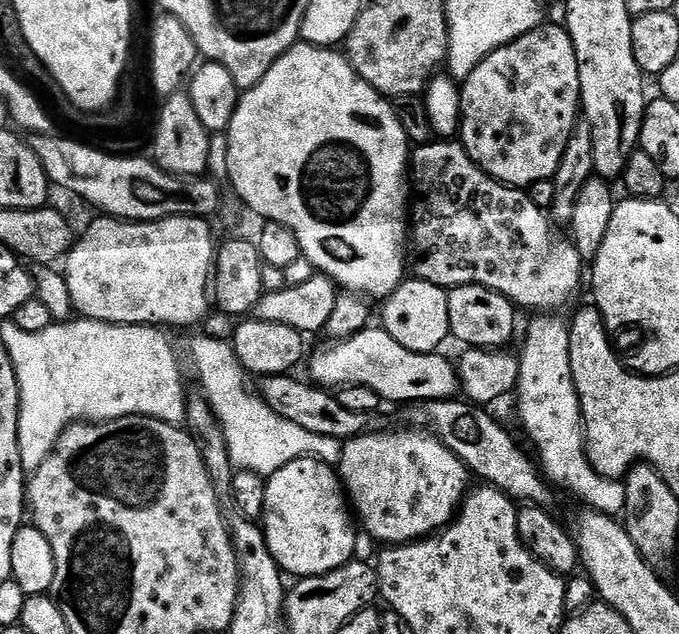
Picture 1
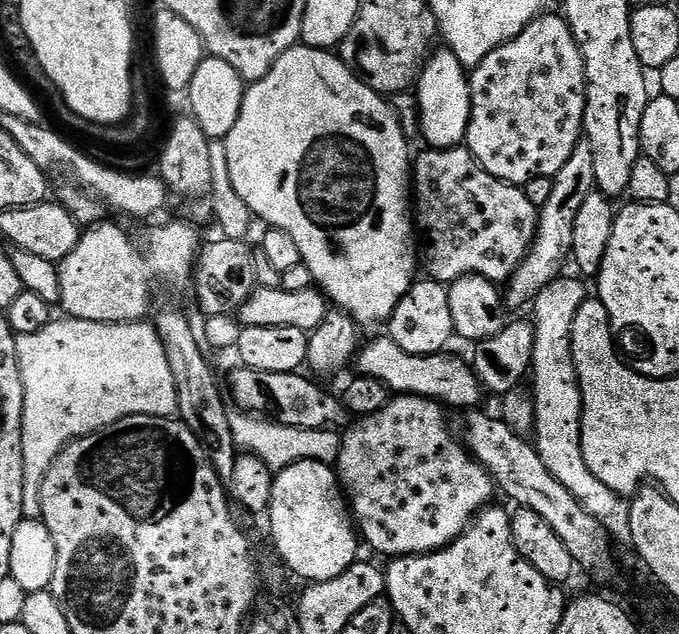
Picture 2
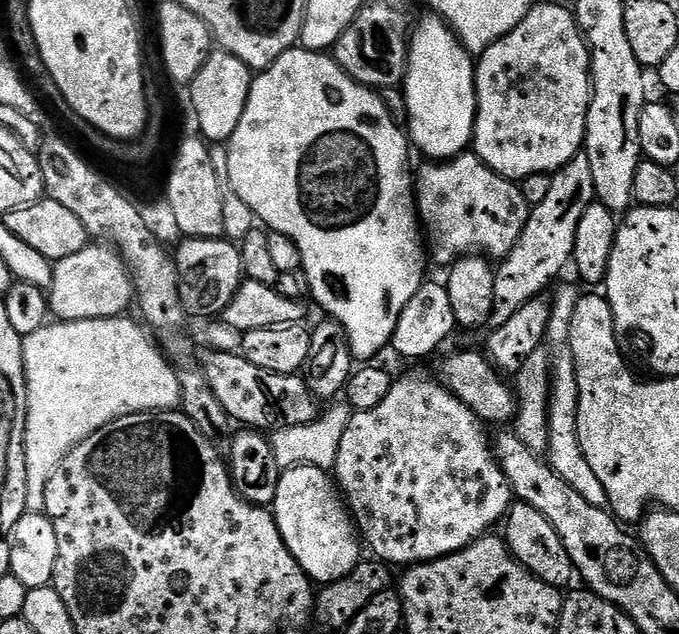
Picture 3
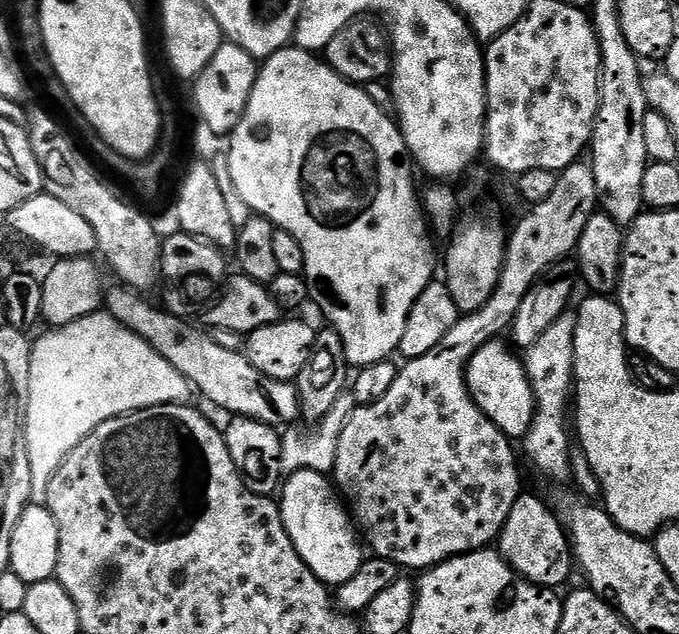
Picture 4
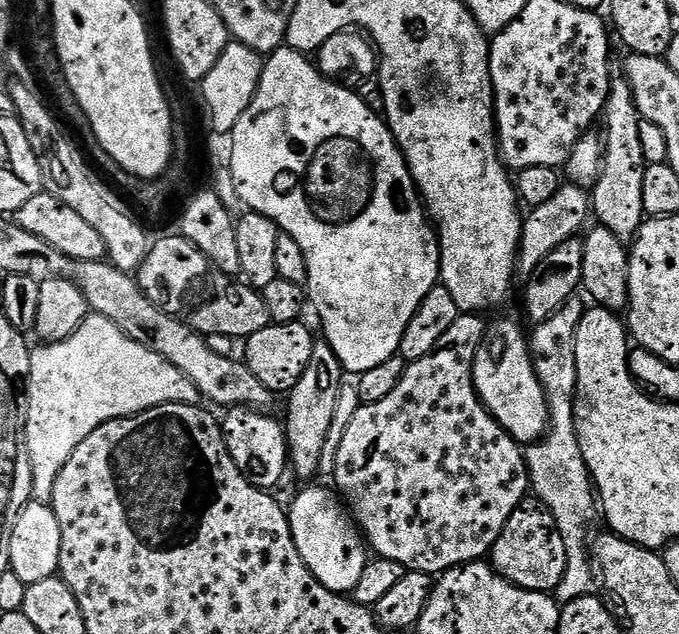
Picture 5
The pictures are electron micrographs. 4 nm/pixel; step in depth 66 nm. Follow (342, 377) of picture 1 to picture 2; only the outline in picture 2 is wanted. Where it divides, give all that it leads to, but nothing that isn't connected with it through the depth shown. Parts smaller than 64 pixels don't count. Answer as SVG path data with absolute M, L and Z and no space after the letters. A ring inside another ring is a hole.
M391 339L376 340L373 344L365 343L358 352L358 364L360 360L359 375L369 376L378 382L385 384L388 389L396 394L409 396L426 396L430 400L437 401L449 409L472 410L482 397L480 379L472 372L471 363L464 364L432 364L436 362L420 362L417 368L399 368L396 365L397 349Z

